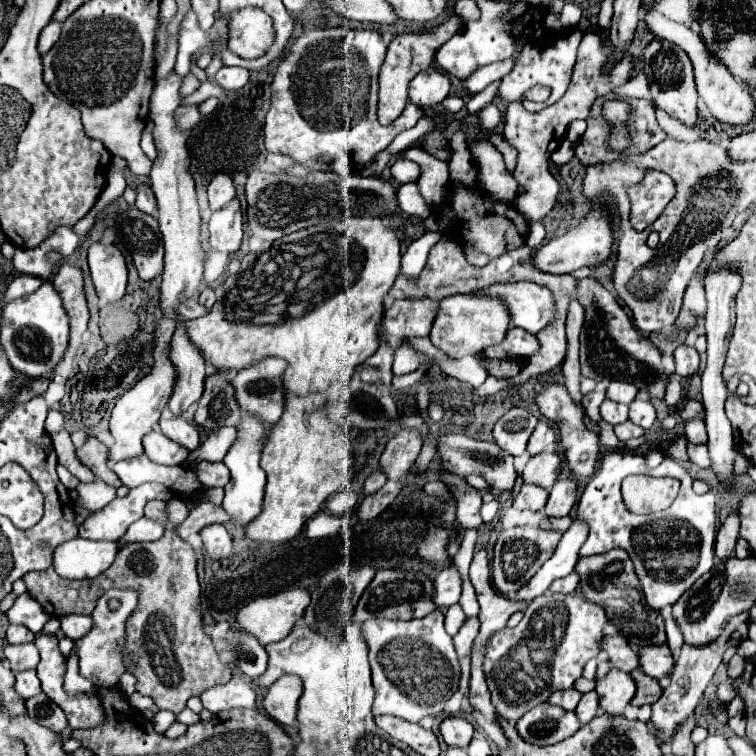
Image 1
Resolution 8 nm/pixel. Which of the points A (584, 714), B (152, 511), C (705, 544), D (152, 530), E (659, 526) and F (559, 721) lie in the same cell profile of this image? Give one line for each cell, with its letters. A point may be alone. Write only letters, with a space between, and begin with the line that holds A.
A
B
C E
D
F

